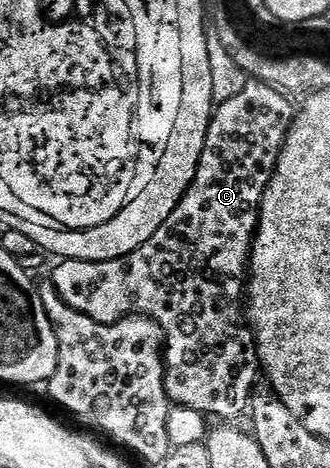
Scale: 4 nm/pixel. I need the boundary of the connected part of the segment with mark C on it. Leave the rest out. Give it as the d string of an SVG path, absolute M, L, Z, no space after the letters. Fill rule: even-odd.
M250 79L247 85L243 85L243 90L236 97L231 97L231 101L223 101L216 104L211 125L207 129L207 145L203 145L203 157L199 157L199 169L195 173L195 181L187 189L185 196L179 201L175 213L163 221L163 225L135 253L127 257L119 257L115 261L75 261L74 259L61 259L58 267L53 271L51 286L57 290L57 295L71 309L83 313L100 323L117 323L120 319L128 319L130 315L143 315L161 326L161 332L165 334L165 388L169 394L170 404L195 409L200 415L221 419L217 421L237 421L241 414L248 412L251 407L251 400L255 394L253 386L259 379L259 360L257 357L257 341L254 328L245 320L247 312L247 272L249 260L253 253L253 239L257 236L257 222L261 216L261 202L263 193L275 173L275 167L281 156L281 150L285 144L285 138L291 128L295 118L294 100L285 92L275 89L258 79Z

